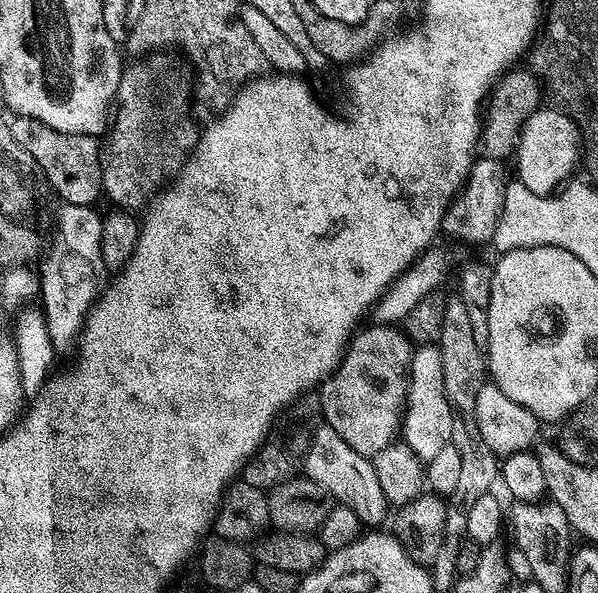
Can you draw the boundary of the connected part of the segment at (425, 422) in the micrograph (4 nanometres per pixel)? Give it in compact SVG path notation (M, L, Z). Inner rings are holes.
M437 345L416 346L409 368L409 393L405 396L404 444L409 445L422 461L429 462L454 440L453 417L455 410L447 399L447 387L443 385L443 355L440 348Z

